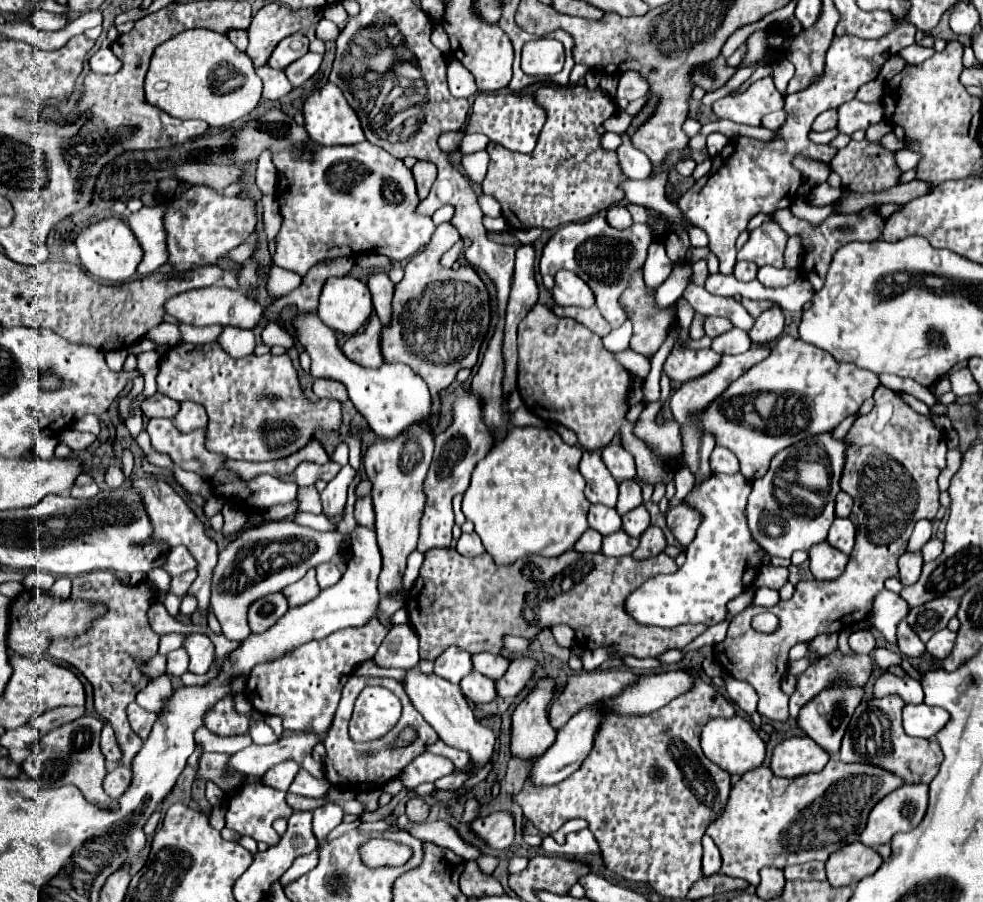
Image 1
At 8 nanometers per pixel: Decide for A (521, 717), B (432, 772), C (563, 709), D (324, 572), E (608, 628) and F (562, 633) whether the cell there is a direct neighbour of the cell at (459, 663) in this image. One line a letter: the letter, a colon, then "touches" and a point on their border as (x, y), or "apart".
A: apart
B: apart
C: apart
D: apart
E: touches (456, 646)
F: apart

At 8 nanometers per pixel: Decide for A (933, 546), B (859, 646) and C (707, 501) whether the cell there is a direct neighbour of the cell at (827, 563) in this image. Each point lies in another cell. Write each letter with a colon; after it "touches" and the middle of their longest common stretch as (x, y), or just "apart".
A: apart
B: apart
C: apart

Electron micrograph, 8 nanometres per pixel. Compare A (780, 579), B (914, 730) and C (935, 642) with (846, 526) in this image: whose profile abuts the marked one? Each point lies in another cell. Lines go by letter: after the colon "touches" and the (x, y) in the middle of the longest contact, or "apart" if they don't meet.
A: apart
B: apart
C: apart

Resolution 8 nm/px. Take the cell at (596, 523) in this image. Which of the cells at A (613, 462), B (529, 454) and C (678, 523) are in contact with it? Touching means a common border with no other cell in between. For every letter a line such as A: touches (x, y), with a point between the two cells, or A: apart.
A: apart
B: touches (587, 516)
C: apart

